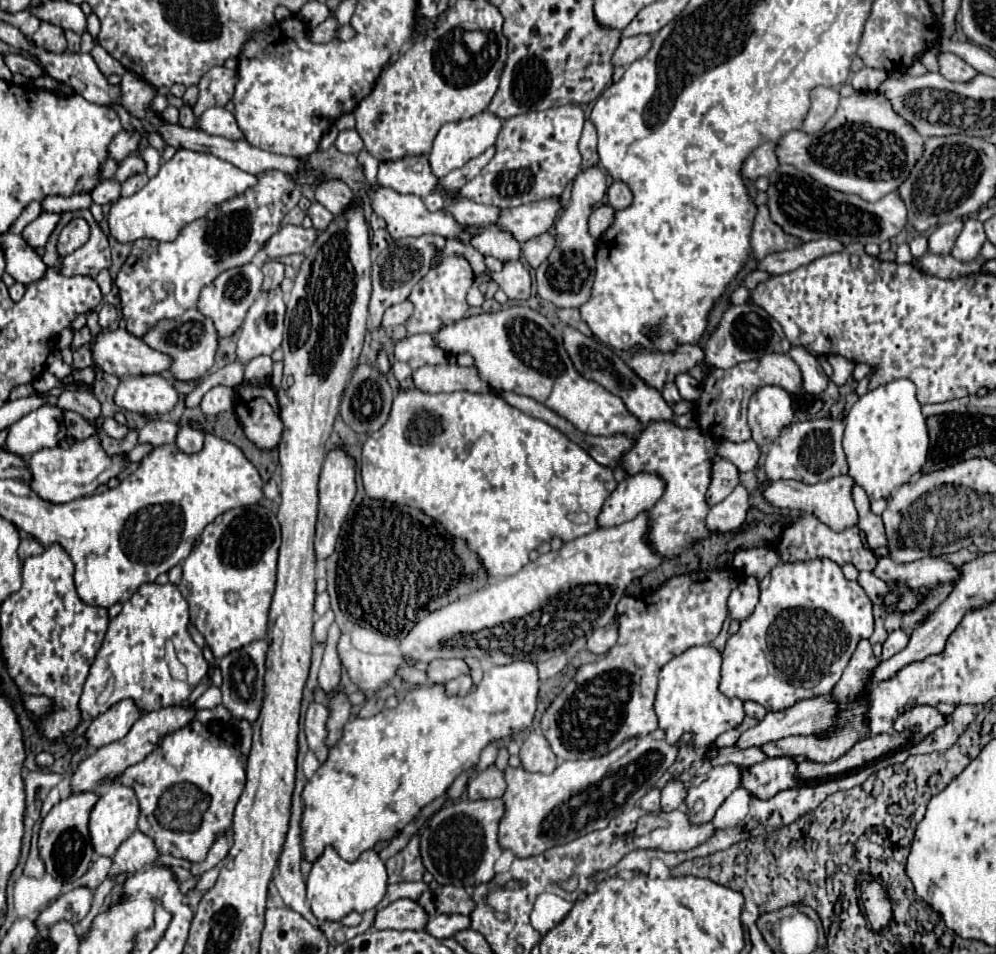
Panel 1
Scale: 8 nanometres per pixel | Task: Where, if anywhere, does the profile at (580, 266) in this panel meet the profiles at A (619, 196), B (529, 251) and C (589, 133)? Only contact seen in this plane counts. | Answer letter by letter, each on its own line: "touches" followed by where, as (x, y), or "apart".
A: touches (606, 192)
B: touches (549, 254)
C: touches (590, 166)

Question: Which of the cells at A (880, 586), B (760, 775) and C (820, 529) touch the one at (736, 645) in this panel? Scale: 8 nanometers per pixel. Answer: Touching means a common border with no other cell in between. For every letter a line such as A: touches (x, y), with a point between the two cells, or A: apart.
A: touches (865, 592)
B: apart
C: touches (812, 559)

